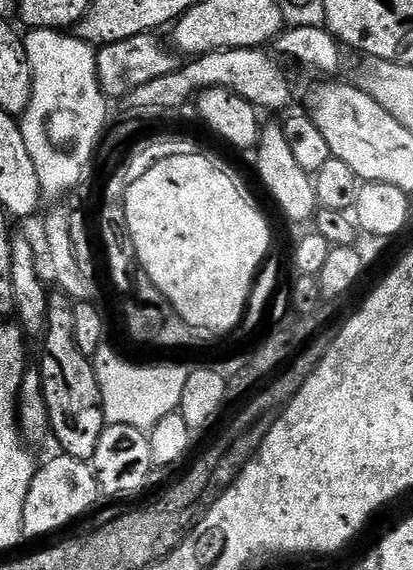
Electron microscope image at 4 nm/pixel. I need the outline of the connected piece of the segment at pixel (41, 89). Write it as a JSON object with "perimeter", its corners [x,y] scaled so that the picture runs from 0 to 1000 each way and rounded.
{"perimeter":[[[77,49],[56,63],[56,79],[80,130],[80,165],[51,205],[61,258],[90,291],[90,312],[116,353],[133,354],[172,337],[201,316],[211,293],[225,288],[259,218],[262,177],[249,167],[235,130],[232,86],[179,60],[131,49]]]}

